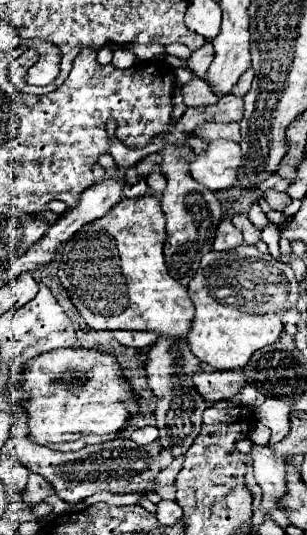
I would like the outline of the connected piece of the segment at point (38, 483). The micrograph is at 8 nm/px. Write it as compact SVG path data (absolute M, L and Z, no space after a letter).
M36 472L28 474L28 484L22 492L22 502L36 506L38 502L42 502L44 498L52 496L52 484L48 484L48 480L44 480L44 476L36 476Z

